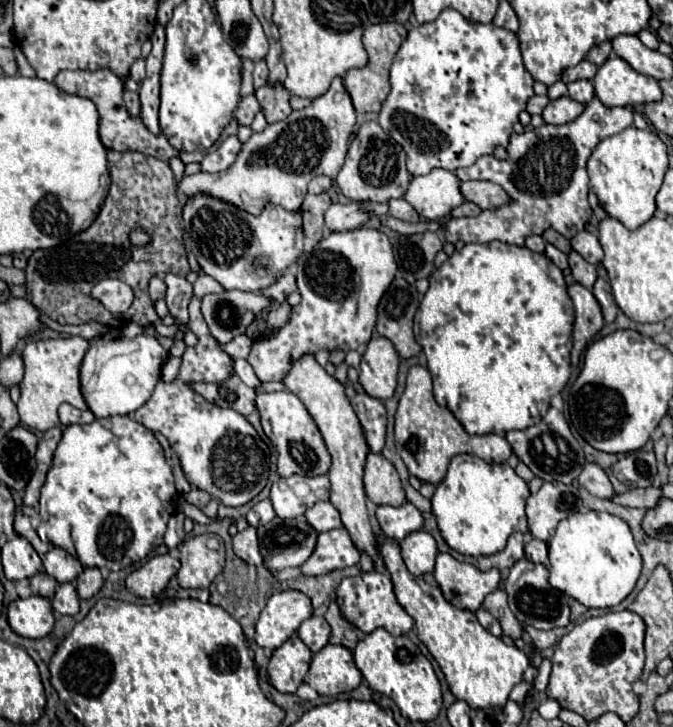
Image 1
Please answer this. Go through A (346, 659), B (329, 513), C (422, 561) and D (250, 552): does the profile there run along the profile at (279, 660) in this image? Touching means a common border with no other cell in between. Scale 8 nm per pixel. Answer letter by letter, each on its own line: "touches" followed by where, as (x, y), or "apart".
A: touches (309, 667)
B: apart
C: apart
D: apart

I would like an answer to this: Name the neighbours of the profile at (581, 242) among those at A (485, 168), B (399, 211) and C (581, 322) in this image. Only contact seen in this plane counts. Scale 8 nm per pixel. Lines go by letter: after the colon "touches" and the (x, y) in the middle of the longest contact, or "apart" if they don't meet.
A: touches (577, 232)
B: apart
C: apart

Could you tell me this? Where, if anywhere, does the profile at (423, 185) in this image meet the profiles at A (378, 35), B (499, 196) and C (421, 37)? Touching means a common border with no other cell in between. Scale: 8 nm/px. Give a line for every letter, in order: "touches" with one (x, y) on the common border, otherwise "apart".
A: apart
B: touches (460, 190)
C: touches (434, 168)

